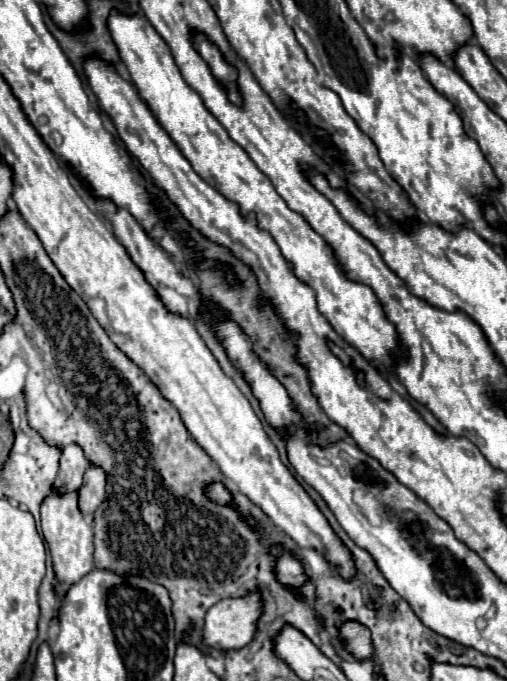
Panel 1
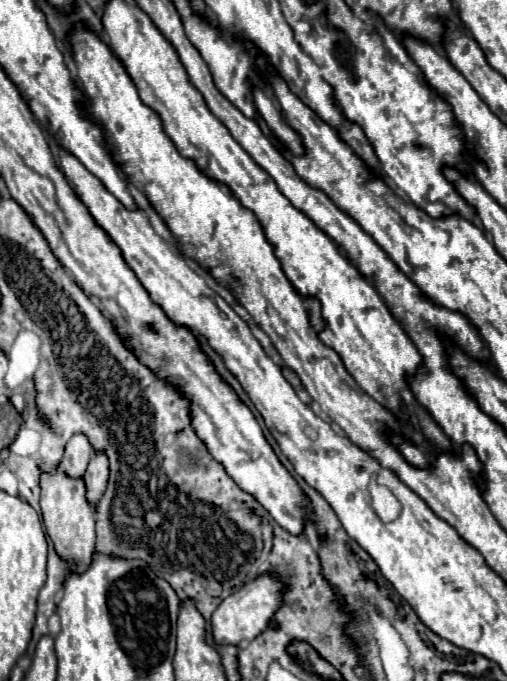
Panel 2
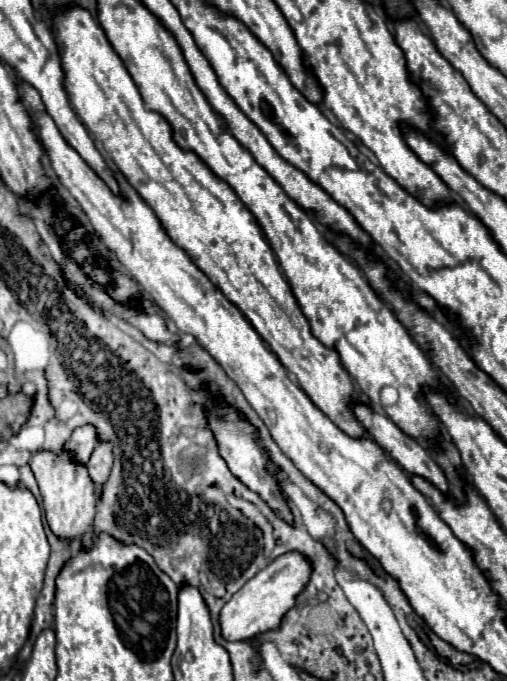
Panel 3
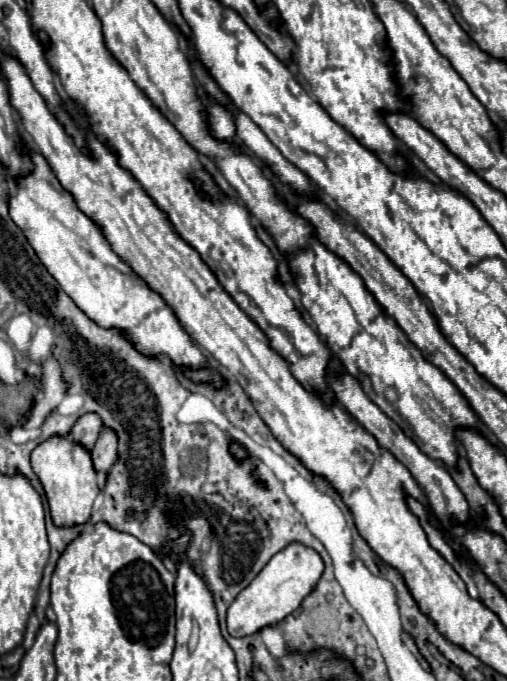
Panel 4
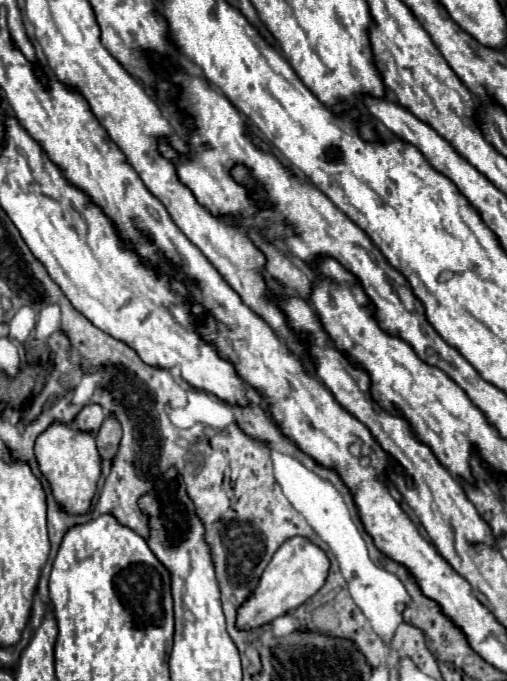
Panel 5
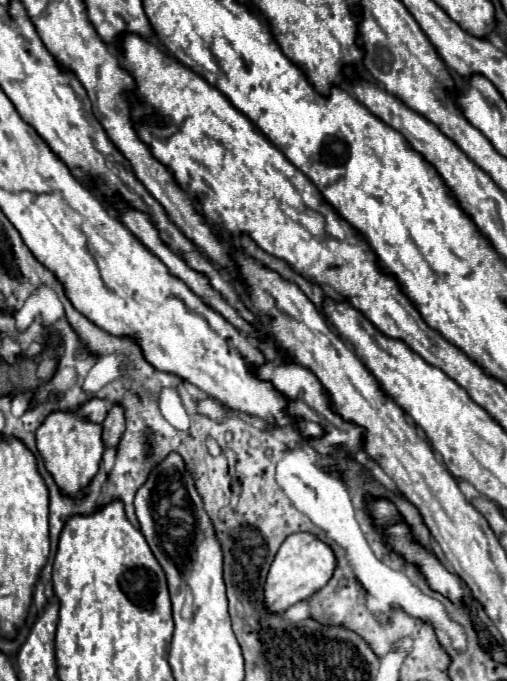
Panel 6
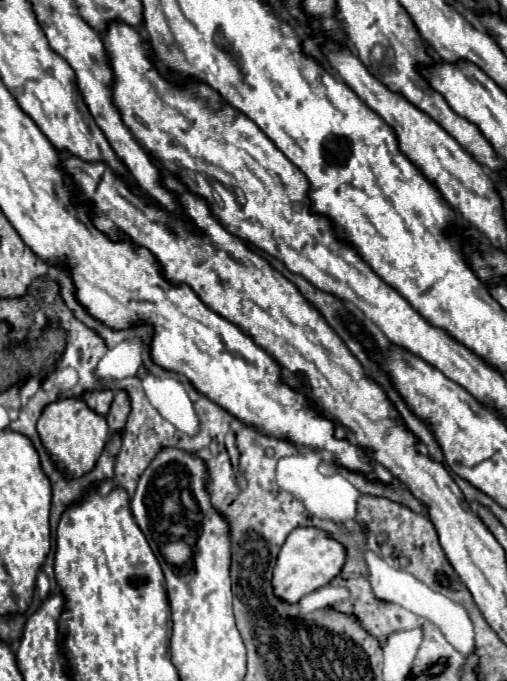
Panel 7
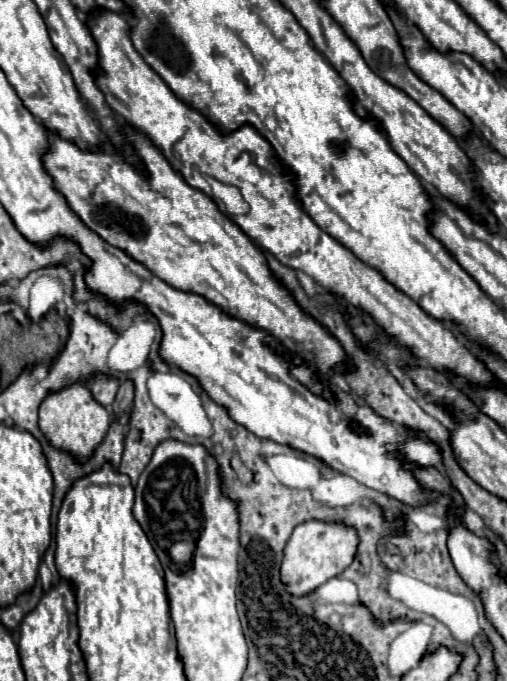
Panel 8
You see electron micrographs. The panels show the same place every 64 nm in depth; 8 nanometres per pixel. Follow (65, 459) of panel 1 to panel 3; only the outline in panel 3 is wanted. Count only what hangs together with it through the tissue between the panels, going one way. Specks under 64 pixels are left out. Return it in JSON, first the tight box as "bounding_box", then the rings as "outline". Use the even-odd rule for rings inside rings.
{"bounding_box":[64,426,98,464],"outline":[[[82,426],[72,432],[72,436],[64,444],[64,448],[68,448],[68,452],[76,452],[76,456],[80,456],[80,460],[84,460],[84,464],[86,464],[96,444],[98,444],[98,438],[94,432],[94,426]]]}

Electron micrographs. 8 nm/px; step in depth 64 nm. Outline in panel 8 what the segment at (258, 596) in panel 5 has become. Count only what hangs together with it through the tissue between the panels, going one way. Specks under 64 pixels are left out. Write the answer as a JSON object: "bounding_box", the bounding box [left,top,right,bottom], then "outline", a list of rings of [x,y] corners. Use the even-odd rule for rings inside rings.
{"bounding_box":[280,520,358,596],"outline":[[[318,520],[304,522],[294,528],[290,540],[284,548],[284,560],[280,566],[280,582],[292,596],[306,596],[308,592],[316,590],[330,578],[338,576],[348,568],[348,564],[354,560],[358,546],[358,536],[354,528],[348,528],[344,524],[326,524]]]}

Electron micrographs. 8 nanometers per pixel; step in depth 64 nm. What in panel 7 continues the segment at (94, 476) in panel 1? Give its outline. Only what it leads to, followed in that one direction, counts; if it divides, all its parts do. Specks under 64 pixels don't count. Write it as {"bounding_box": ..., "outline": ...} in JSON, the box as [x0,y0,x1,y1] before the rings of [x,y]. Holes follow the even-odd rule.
{"bounding_box":[106,390,130,434],"outline":[[[120,390],[120,392],[114,396],[114,402],[112,402],[112,406],[110,406],[110,412],[106,414],[110,434],[120,434],[120,432],[124,430],[124,424],[126,424],[128,412],[130,412],[128,396],[126,396],[124,390]]]}

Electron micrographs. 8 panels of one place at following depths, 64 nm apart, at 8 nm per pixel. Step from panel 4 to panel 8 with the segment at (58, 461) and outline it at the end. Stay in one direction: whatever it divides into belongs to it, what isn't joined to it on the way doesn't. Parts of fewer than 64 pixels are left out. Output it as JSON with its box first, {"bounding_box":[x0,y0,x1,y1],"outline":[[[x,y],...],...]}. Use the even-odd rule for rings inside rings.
{"bounding_box":[38,382,112,464],"outline":[[[78,382],[68,388],[62,388],[56,394],[50,394],[40,406],[40,420],[38,420],[40,430],[44,432],[48,442],[54,448],[60,448],[62,452],[72,452],[72,456],[76,456],[80,464],[92,458],[94,450],[104,440],[110,422],[112,422],[110,412],[92,398],[90,390],[86,388],[86,382]]]}

